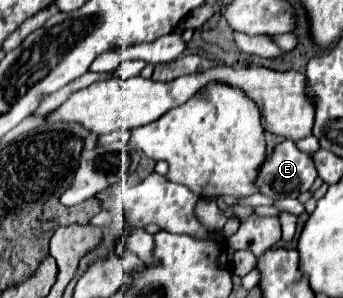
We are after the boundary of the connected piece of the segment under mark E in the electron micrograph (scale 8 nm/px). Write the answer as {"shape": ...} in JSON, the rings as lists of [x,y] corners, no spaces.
{"shape":[[[282,141],[274,147],[274,151],[264,159],[260,165],[258,177],[256,177],[256,187],[262,195],[272,197],[272,199],[284,199],[284,197],[298,197],[298,193],[308,191],[314,179],[318,177],[316,167],[310,159],[308,153],[302,153],[294,141]]]}

